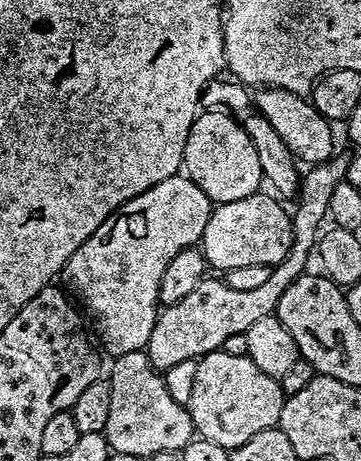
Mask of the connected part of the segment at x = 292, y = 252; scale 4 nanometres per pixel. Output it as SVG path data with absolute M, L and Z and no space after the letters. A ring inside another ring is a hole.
M326 162L310 167L301 177L301 186L295 197L297 203L297 213L292 213L293 221L293 244L287 250L283 262L272 265L267 282L262 282L255 290L251 290L247 295L249 298L255 298L265 308L264 311L269 314L276 313L279 298L283 296L283 290L291 286L298 276L306 271L305 263L309 256L314 255L317 247L317 241L323 231L323 225L329 216L329 203L331 202L331 190L343 178L343 168L334 162ZM322 223L322 224L321 224Z

